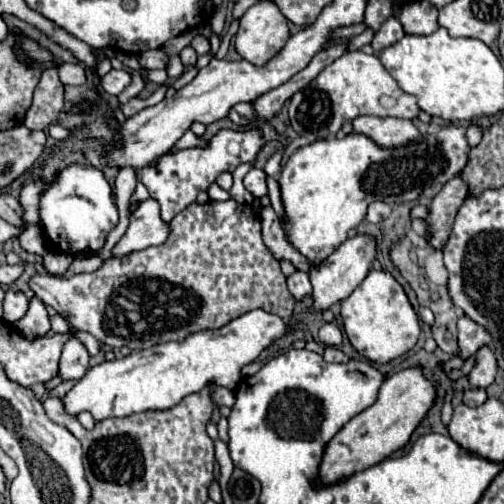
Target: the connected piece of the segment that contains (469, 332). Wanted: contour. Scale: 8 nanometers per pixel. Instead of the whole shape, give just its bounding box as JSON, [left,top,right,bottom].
[457,316,491,360]

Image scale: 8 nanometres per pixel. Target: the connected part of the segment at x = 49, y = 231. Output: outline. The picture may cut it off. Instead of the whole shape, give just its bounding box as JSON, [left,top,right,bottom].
[41,164,119,254]

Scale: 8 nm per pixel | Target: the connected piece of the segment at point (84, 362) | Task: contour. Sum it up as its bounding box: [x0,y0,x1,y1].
[59,338,89,380]

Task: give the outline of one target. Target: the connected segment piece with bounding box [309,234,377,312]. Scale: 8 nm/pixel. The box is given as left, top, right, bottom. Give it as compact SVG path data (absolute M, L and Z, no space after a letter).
M357 234L353 238L347 238L327 260L323 260L319 266L313 266L309 276L315 278L313 282L313 310L321 312L327 310L329 306L345 300L367 276L367 272L371 270L371 264L375 260L375 248L377 242L373 236L367 234Z

